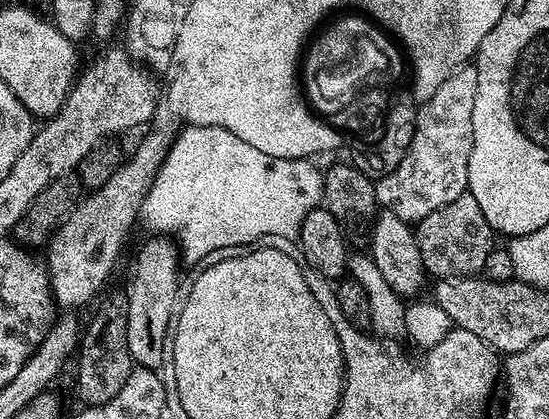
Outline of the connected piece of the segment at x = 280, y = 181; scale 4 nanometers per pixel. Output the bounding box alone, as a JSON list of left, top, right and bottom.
[138,124,324,264]

